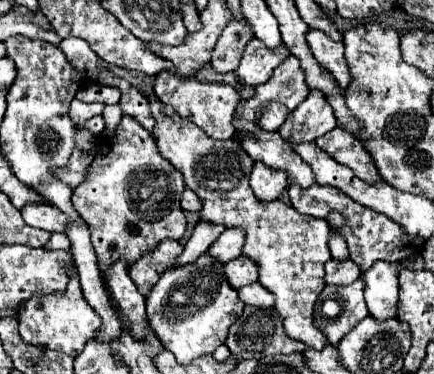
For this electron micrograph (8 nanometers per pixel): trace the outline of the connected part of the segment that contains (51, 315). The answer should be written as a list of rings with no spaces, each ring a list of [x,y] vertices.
[[[72,275],[66,293],[52,293],[48,297],[30,299],[22,303],[18,321],[20,321],[20,335],[26,343],[48,347],[52,351],[62,351],[72,357],[78,357],[84,345],[90,341],[90,337],[94,339],[102,327],[100,317],[82,299],[82,291],[76,275]]]

